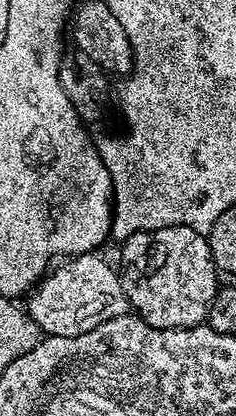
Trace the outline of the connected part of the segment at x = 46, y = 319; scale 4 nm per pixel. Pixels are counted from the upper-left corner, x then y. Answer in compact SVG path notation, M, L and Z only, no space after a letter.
M93 251L63 260L31 290L26 313L45 336L76 338L86 334L89 329L102 327L102 323L110 319L129 316L130 306L126 291L122 291L120 274L113 266L111 269L100 255Z

